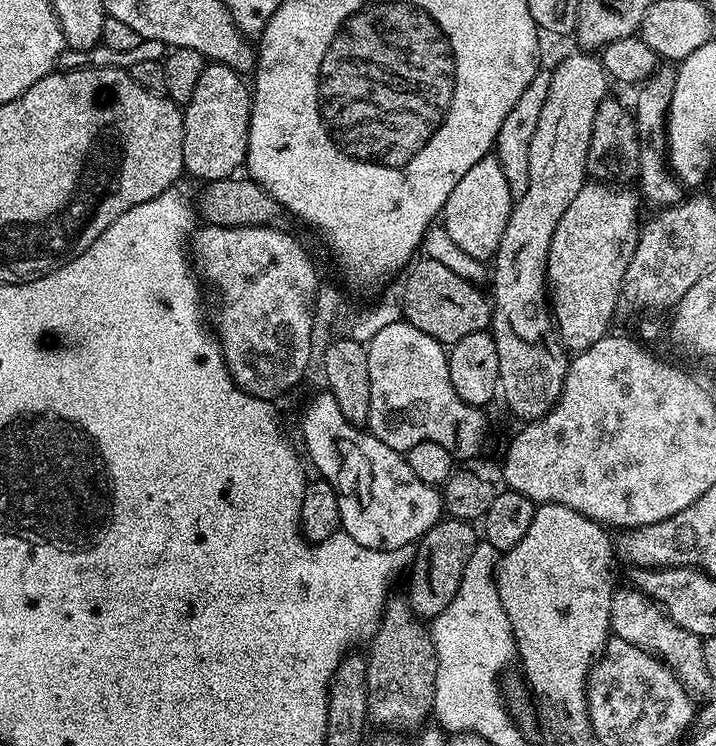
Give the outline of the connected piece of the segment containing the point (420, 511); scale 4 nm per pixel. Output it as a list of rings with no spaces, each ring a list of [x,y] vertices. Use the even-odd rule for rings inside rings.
[[[321,390],[320,393],[317,394],[316,397],[313,398],[312,401],[309,402],[308,405],[305,406],[304,408],[304,417],[301,418],[300,420],[300,432],[302,435],[304,435],[304,448],[303,451],[306,453],[308,451],[308,456],[310,459],[312,459],[312,464],[314,467],[317,468],[319,475],[323,477],[323,479],[327,480],[329,484],[331,484],[332,488],[334,491],[336,491],[336,501],[338,502],[338,514],[340,515],[340,527],[342,531],[346,533],[350,538],[354,538],[354,542],[358,542],[362,546],[366,546],[367,548],[377,548],[378,550],[382,550],[383,552],[389,552],[390,550],[394,550],[395,548],[406,548],[412,545],[415,545],[416,541],[420,539],[420,537],[425,536],[431,528],[434,527],[434,525],[439,522],[440,519],[442,519],[442,496],[439,491],[433,485],[427,484],[426,482],[422,482],[422,478],[418,478],[414,474],[414,470],[410,470],[410,466],[408,465],[407,459],[401,453],[398,453],[394,451],[390,446],[386,446],[386,442],[378,442],[378,438],[374,438],[371,434],[371,432],[365,430],[363,427],[351,424],[350,422],[346,422],[346,418],[342,418],[342,410],[340,407],[338,407],[338,402],[334,402],[334,398],[332,397],[332,393],[327,391],[327,390]]]

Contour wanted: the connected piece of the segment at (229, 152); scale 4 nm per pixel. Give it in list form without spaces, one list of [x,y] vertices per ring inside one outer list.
[[[219,62],[205,63],[202,78],[198,78],[198,86],[194,90],[194,98],[183,105],[184,137],[182,138],[182,158],[185,173],[190,177],[197,176],[200,182],[209,180],[227,180],[241,171],[248,158],[248,131],[250,130],[250,114],[252,113],[252,94],[249,85],[244,85],[245,77],[228,65]]]

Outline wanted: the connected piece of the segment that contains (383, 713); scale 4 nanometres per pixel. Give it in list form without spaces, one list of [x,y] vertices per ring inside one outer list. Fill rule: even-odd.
[[[392,598],[385,604],[380,628],[372,637],[370,647],[372,649],[366,652],[366,682],[371,723],[385,724],[388,727],[385,729],[388,730],[419,729],[425,723],[423,720],[433,715],[434,678],[438,674],[438,658],[431,631],[417,619],[407,599]]]

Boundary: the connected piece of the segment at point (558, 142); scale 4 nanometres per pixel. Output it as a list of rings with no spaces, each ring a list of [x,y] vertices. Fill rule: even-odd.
[[[592,54],[580,55],[584,56],[568,56],[557,68],[551,69],[550,94],[546,94],[546,106],[542,106],[542,114],[538,117],[538,130],[534,130],[534,138],[530,138],[530,186],[526,186],[526,194],[522,194],[522,198],[512,205],[510,222],[506,222],[506,234],[502,234],[502,242],[494,257],[496,273],[493,271],[490,276],[490,296],[494,301],[490,331],[498,346],[498,392],[502,400],[504,396],[509,410],[520,422],[538,420],[556,405],[570,359],[545,304],[548,251],[558,218],[566,214],[566,206],[574,202],[574,194],[578,194],[586,182],[594,114],[596,107],[609,95],[610,85],[610,77],[599,59]]]

